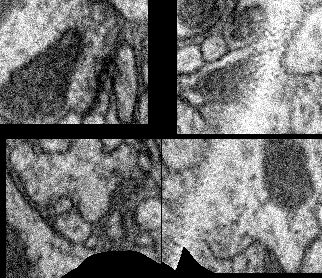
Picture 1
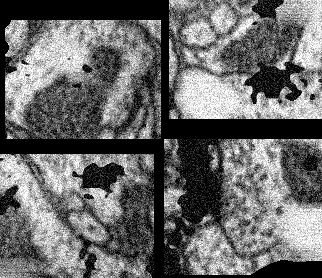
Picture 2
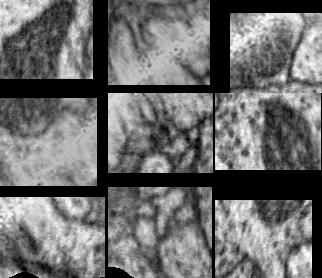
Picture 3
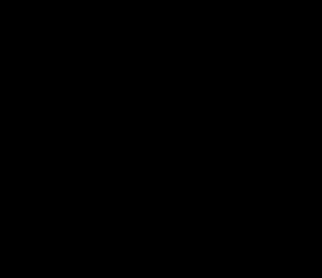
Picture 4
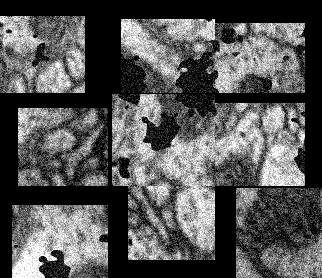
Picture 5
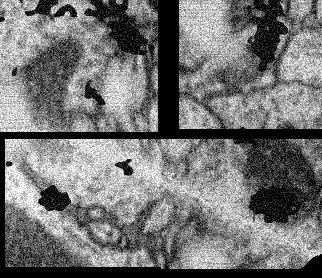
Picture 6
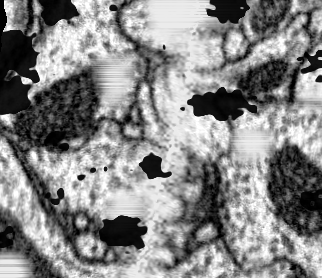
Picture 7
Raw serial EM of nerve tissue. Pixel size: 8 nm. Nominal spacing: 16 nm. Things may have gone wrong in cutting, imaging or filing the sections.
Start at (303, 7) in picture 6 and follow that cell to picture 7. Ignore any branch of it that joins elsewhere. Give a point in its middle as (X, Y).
(321, 21)

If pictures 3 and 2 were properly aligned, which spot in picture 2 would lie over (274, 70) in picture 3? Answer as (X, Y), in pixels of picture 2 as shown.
(275, 55)

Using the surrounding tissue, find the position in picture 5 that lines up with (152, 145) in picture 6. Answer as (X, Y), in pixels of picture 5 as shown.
(171, 237)

